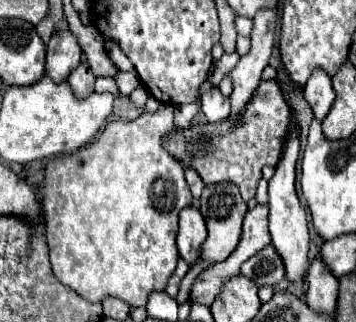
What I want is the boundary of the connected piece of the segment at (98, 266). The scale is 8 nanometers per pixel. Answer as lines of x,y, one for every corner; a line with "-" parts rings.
160,104
158,112
152,114
152,112
144,112
140,114
136,120
132,122
122,122
122,120
114,120
114,122
108,122
106,128
102,130
100,138
96,142
92,142
90,146
84,146
80,148
78,152
70,154
70,156
64,156
64,158
54,158
48,162
46,166
46,172
44,172
44,180
38,184
40,188
40,212
44,212
44,224
46,224
46,242
48,242
48,248
50,248
50,264
52,264
52,270
54,270
54,276
70,286
72,290
76,290
76,294
80,294
82,298
86,298
88,302
100,302
102,298
106,296
112,296
112,298
120,298
122,302
126,302
128,306
144,306
146,304
146,298
150,292
154,290
164,290
166,284
168,284
168,278
172,276
174,268
176,268
176,262
178,262
178,248
176,248
176,232
178,232
178,214
182,208
190,206
192,202
192,194
190,194
190,188
186,184
186,178
184,178
184,168
182,164
162,146
164,138
170,136
174,124
172,124
172,112
174,112
174,106
166,106
166,104

